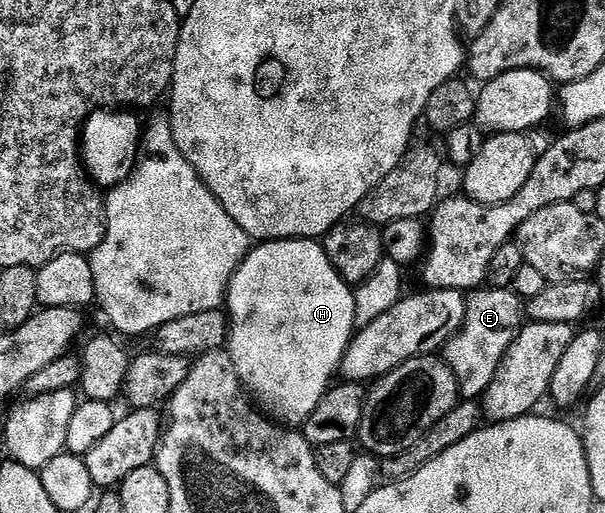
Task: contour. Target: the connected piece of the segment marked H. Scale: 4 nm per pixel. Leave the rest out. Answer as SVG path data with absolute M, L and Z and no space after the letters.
M276 236L271 240L264 240L261 246L256 246L240 263L236 266L236 271L232 274L232 279L228 282L228 310L226 309L226 318L230 325L227 327L226 349L232 367L236 369L236 375L240 378L240 385L254 399L255 405L267 417L281 423L287 424L292 428L303 427L304 421L314 412L324 395L328 393L333 385L332 377L338 374L341 369L341 362L344 354L347 352L348 345L352 342L354 331L357 329L355 322L355 296L353 287L345 282L344 278L330 264L326 256L323 245L316 238L302 238L299 236Z

